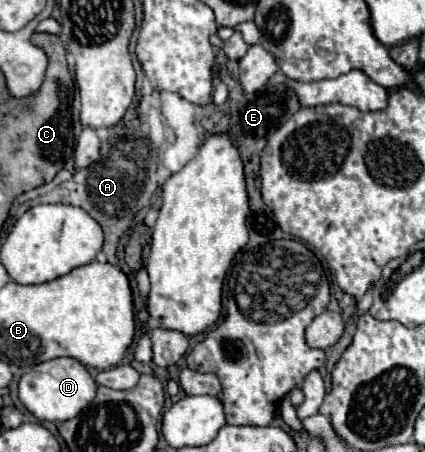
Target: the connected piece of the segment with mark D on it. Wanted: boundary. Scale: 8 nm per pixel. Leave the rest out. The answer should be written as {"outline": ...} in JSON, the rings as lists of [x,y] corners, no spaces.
{"outline":[[[55,358],[35,364],[19,380],[19,400],[39,422],[63,422],[77,416],[95,396],[97,384],[89,372],[73,358]]]}

